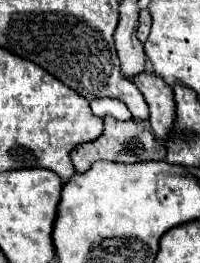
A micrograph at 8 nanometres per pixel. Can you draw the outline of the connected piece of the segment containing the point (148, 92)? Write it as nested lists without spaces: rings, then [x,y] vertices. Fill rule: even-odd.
[[[147,71],[139,73],[139,77],[135,77],[133,83],[143,93],[143,97],[149,105],[149,113],[151,113],[149,125],[151,125],[153,135],[159,141],[167,141],[173,131],[175,117],[177,117],[173,89],[167,83],[163,83],[163,79],[159,79]]]

